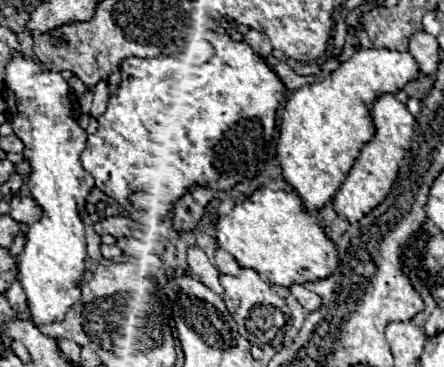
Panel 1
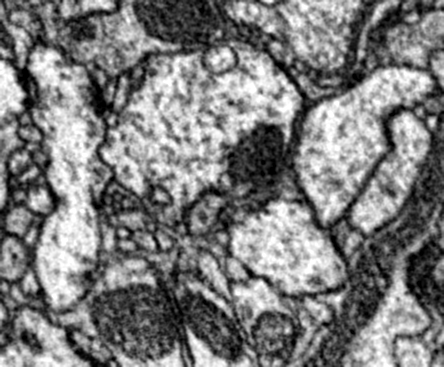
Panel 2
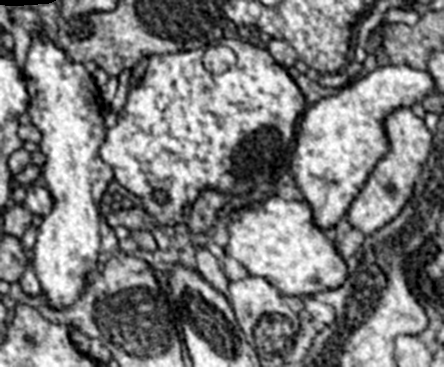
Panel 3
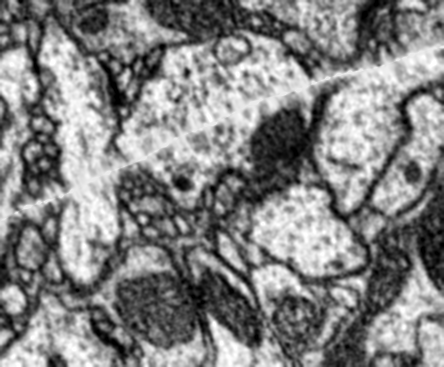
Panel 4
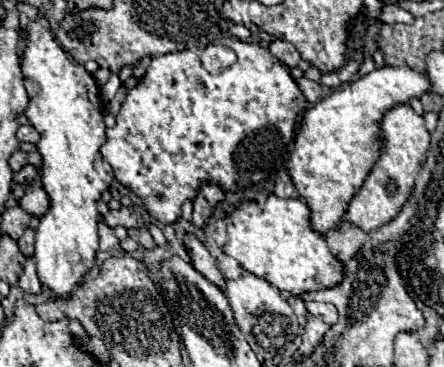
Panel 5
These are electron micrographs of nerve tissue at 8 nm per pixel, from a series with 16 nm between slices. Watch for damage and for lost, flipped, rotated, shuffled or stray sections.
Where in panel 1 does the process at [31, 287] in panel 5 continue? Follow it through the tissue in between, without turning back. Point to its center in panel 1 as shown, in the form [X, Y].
[17, 298]

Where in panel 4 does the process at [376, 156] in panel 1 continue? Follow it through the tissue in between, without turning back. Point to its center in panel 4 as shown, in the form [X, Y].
[406, 179]

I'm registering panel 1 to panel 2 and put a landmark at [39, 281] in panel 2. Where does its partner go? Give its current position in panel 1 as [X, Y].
[26, 291]

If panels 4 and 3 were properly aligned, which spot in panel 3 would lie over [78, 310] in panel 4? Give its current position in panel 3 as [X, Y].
[55, 322]

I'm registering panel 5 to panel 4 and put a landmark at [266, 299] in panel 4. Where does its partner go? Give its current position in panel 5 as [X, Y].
[243, 313]

